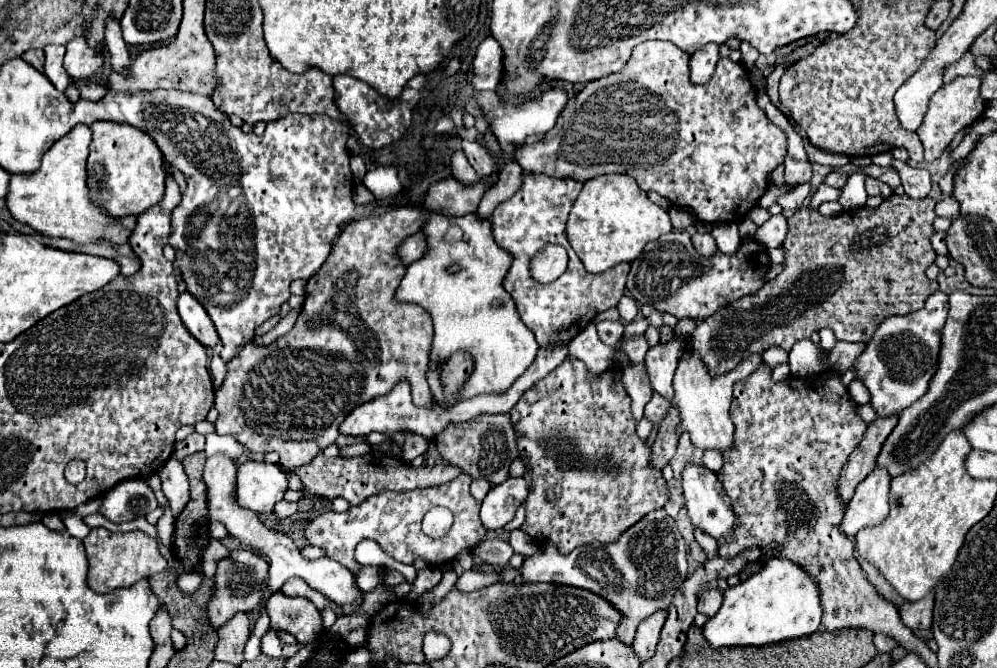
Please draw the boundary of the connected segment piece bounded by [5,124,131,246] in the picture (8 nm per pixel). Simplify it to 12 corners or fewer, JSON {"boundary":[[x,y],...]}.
{"boundary":[[79,124],[11,176],[11,216],[49,238],[125,244],[89,198],[91,130]]}

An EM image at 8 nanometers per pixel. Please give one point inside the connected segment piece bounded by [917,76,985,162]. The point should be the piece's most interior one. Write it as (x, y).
(956, 105)

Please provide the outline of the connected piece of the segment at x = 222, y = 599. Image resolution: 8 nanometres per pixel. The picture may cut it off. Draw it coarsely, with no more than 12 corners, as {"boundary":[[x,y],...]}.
{"boundary":[[249,550],[221,560],[207,606],[219,630],[259,608],[267,562]]}

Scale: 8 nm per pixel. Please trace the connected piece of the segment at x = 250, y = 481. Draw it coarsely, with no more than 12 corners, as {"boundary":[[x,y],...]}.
{"boundary":[[277,464],[237,468],[237,504],[273,514],[287,490]]}

